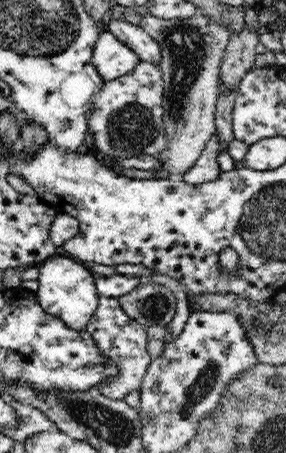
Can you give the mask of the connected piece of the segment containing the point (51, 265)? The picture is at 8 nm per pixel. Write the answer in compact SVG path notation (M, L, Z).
M69 256L50 257L41 262L38 269L37 303L49 314L56 315L57 318L67 323L69 327L76 327L76 330L86 330L100 298L93 272L86 264Z

